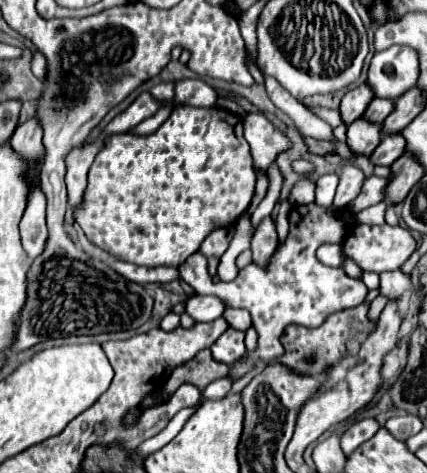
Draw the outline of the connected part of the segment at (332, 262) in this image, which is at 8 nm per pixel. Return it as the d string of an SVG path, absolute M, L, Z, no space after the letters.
M322 245L320 249L318 249L318 259L322 261L322 263L326 263L326 265L330 265L330 267L342 267L342 263L344 263L344 255L342 255L342 249L340 249L340 245Z

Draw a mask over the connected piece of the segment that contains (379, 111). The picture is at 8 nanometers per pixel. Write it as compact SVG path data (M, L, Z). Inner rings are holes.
M374 97L372 103L368 105L364 117L368 117L370 121L384 121L392 111L394 111L394 99Z

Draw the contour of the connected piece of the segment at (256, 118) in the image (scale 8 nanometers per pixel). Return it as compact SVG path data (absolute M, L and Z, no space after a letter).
M248 113L243 125L244 138L250 143L256 168L266 170L282 151L292 149L292 141L262 113Z

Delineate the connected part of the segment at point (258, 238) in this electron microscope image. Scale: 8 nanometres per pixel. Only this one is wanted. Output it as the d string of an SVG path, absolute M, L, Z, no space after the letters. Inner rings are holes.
M266 217L258 231L254 233L252 237L252 251L254 251L254 261L258 265L264 265L268 263L268 257L274 253L276 249L276 243L278 243L278 235L276 235L276 227L274 227L274 221L270 217Z

